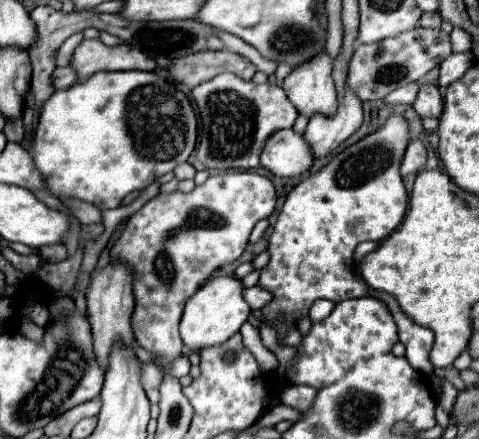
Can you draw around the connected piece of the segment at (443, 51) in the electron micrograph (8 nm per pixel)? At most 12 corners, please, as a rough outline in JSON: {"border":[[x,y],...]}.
{"border":[[415,26],[357,46],[347,84],[363,102],[417,82],[451,52]]}

